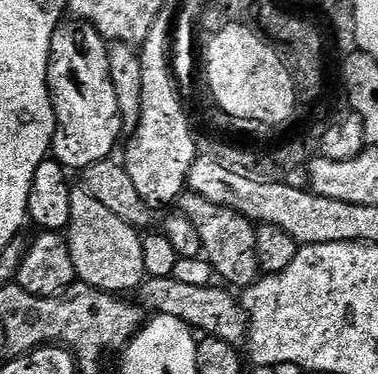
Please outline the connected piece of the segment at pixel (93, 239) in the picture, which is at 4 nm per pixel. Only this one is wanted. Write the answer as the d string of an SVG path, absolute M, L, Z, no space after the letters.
M82 188L71 191L71 222L66 228L65 237L68 250L72 254L76 279L85 285L123 296L127 294L126 290L138 291L147 281L144 239L140 231L125 224L121 216L113 216L109 208L104 208L97 200L93 200L93 196L86 194Z

